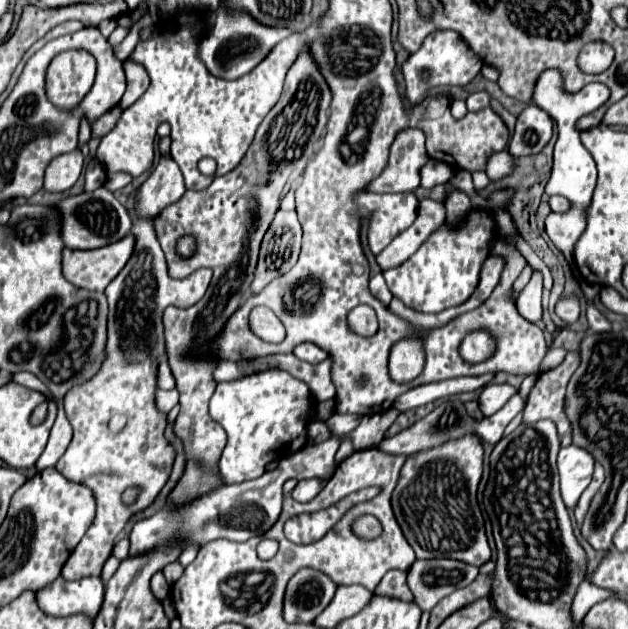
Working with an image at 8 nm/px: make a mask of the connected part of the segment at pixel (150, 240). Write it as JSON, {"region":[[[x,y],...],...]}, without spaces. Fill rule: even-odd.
{"region":[[[138,189],[130,193],[126,203],[132,217],[130,233],[136,237],[134,253],[118,277],[106,287],[110,305],[108,357],[98,375],[76,385],[64,397],[64,409],[74,427],[74,437],[66,453],[58,459],[56,469],[66,479],[86,485],[96,497],[96,517],[62,567],[62,577],[70,581],[100,575],[104,561],[112,553],[114,539],[124,529],[126,521],[144,511],[168,481],[174,449],[164,437],[166,415],[154,409],[156,355],[166,351],[162,313],[172,303],[200,301],[212,279],[210,269],[198,269],[194,275],[178,281],[168,275],[164,253],[154,231],[154,219],[136,215],[136,193]],[[128,487],[140,487],[140,495],[130,505],[122,501],[122,493]]]}

